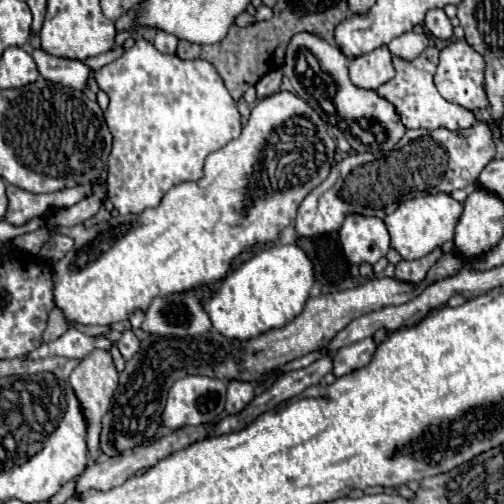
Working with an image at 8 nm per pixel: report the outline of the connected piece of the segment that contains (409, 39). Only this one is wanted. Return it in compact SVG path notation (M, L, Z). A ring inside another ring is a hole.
M408 32L408 34L402 34L402 36L394 38L388 44L390 52L402 56L404 60L414 60L426 46L428 46L428 32L422 32L422 34Z

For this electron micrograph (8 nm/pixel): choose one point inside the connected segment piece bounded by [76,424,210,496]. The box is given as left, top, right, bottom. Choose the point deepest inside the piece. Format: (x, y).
(111, 472)

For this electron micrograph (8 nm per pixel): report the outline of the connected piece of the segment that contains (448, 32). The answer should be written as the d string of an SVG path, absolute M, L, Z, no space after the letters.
M434 8L426 14L426 20L424 24L428 26L428 30L434 34L434 38L438 40L450 40L454 34L452 34L452 24L450 24L450 18L444 14L444 10L440 8Z

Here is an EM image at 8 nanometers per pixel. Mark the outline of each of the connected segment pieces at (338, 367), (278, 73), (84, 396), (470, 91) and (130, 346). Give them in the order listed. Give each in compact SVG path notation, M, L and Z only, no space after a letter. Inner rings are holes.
M364 338L360 342L354 342L350 346L344 346L340 350L336 350L332 354L332 362L334 362L334 376L340 378L344 374L350 374L352 370L364 368L368 366L368 362L372 360L372 354L376 350L376 344L372 338Z
M274 70L274 72L266 74L266 76L256 84L256 94L258 94L258 98L266 98L266 96L276 94L276 92L280 90L282 76L284 76L282 70Z
M94 350L92 354L88 354L86 358L80 360L80 364L72 370L70 374L70 386L84 410L84 420L88 422L88 434L86 434L86 446L88 446L88 458L92 458L92 462L98 460L100 456L100 446L98 446L98 436L100 436L100 426L102 426L102 416L106 414L110 402L112 402L112 394L118 386L118 372L112 364L112 356L108 350Z
M458 40L440 52L440 64L438 64L438 70L434 76L434 84L436 84L438 92L448 102L460 104L460 106L474 110L474 112L480 108L486 108L488 100L486 100L486 92L484 92L482 82L484 82L484 60L466 42Z
M126 330L122 338L118 340L118 350L124 356L124 360L130 360L140 350L140 340L134 336L132 330Z

